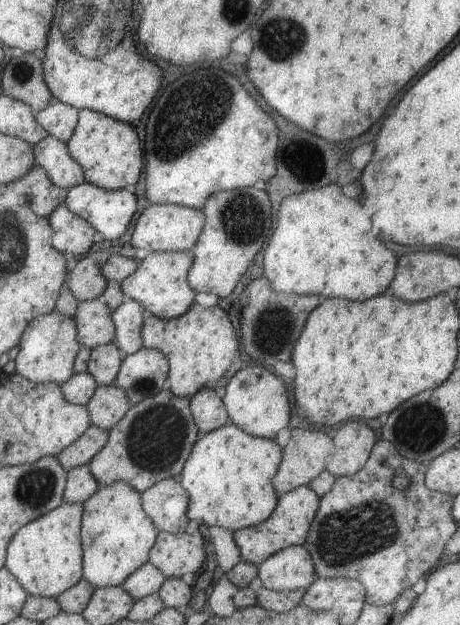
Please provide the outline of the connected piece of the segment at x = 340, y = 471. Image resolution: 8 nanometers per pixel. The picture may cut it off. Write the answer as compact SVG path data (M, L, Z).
M347 420L332 435L333 451L324 460L324 470L336 478L356 473L366 463L375 437L362 420Z

